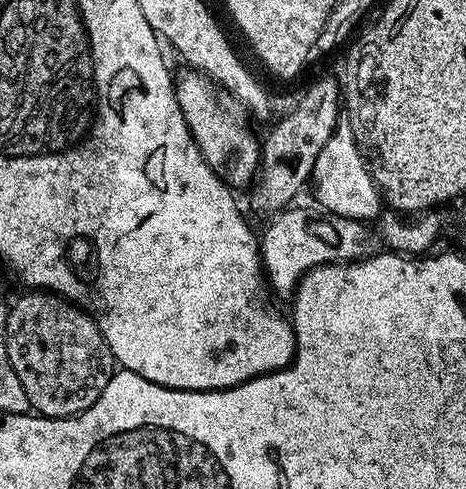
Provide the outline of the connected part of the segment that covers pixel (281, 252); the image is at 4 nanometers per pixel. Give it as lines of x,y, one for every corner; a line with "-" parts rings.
289,206
279,212
276,219
260,239
260,261
264,268
266,283
280,295
291,296
296,284
309,269
320,263
346,263
359,261
369,254
368,227
356,219
344,215
332,215
329,219
316,219
308,207

